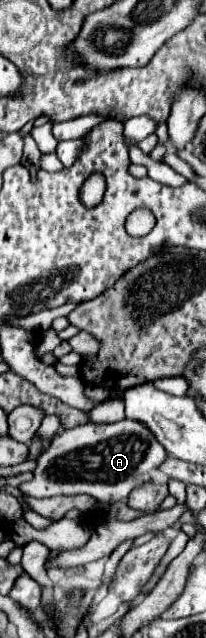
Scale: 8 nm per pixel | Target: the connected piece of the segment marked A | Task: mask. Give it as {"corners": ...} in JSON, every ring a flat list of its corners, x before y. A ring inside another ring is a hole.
{"corners":[[117,421,109,425,97,425,87,423,79,425,67,431,59,431,49,445,43,449,43,453,35,459,37,467,33,469,33,479,19,485,19,489,31,497,55,497,55,495,91,495,101,503,117,503,129,497,129,493,149,481,149,471,157,469,161,461,167,457,167,451,161,447,161,443,153,437,153,433,143,427,137,421]]}

